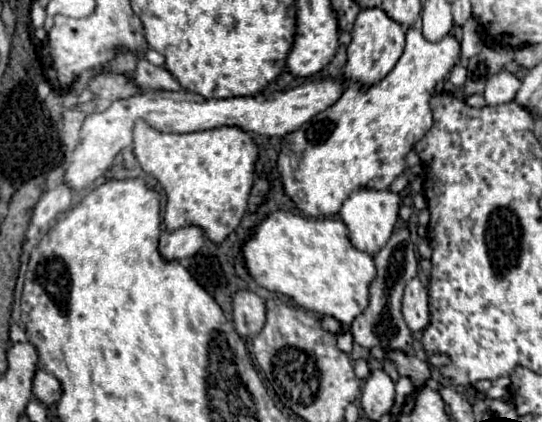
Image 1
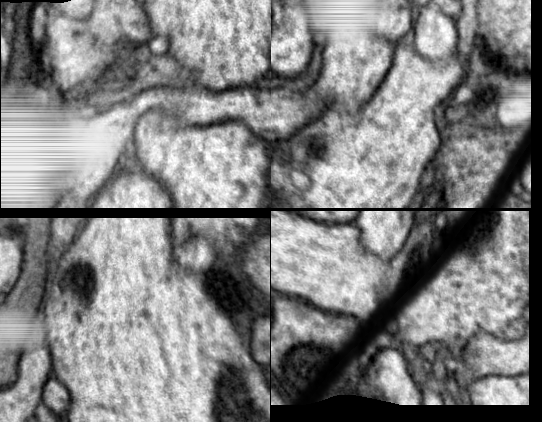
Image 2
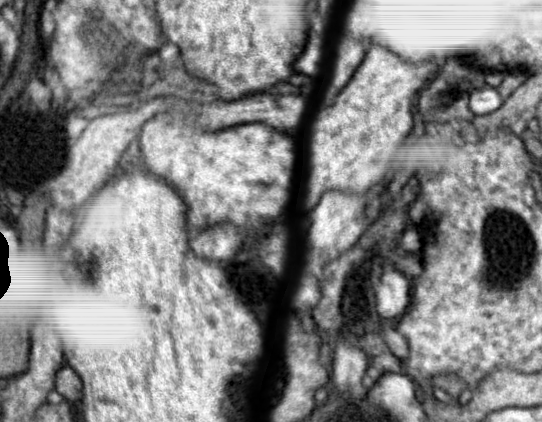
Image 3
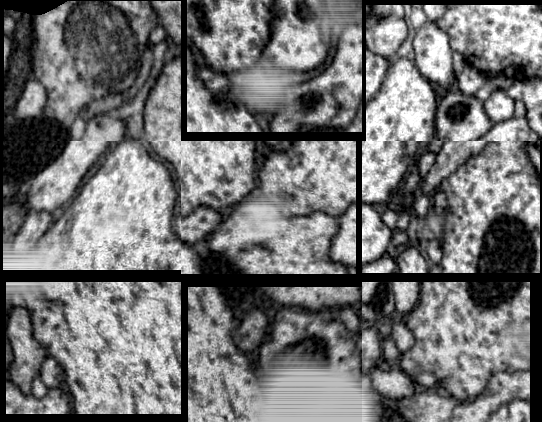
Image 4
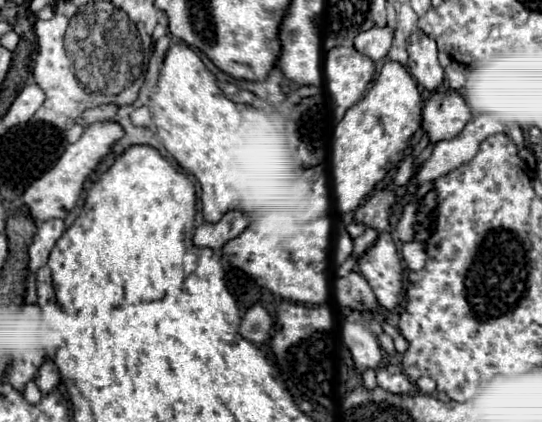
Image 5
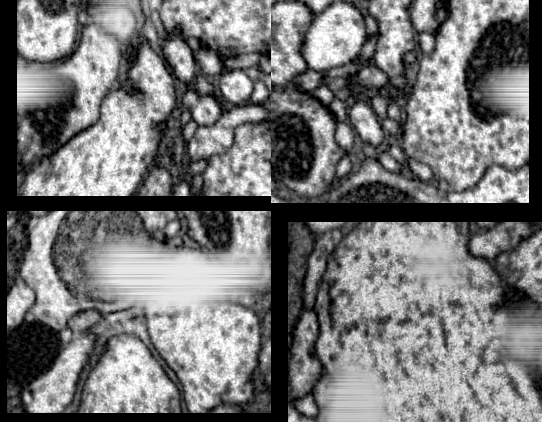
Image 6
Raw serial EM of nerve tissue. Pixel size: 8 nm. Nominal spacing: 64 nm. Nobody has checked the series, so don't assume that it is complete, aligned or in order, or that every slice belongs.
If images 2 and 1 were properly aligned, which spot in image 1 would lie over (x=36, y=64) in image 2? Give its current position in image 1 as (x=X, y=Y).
(x=33, y=58)

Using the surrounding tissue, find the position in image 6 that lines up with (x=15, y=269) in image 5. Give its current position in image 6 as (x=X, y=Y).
(x=294, y=279)

